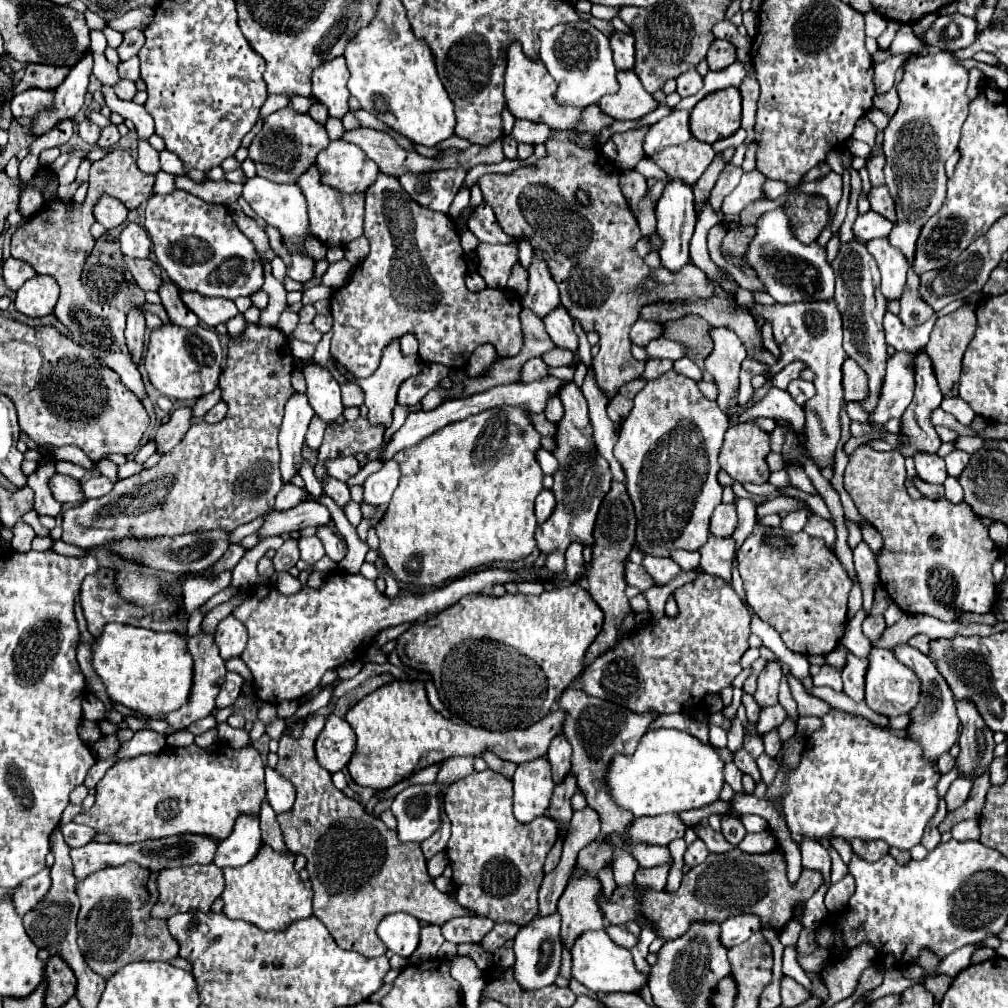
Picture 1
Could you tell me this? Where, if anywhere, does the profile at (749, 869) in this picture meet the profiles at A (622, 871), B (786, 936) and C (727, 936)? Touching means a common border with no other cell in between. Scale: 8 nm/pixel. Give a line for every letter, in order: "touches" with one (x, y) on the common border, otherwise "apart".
A: touches (625, 883)
B: touches (785, 925)
C: touches (744, 913)

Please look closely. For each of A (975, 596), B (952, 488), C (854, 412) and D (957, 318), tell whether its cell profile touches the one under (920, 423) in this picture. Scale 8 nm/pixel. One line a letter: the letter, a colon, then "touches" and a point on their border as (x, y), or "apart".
A: touches (901, 453)
B: apart
C: apart
D: touches (934, 373)

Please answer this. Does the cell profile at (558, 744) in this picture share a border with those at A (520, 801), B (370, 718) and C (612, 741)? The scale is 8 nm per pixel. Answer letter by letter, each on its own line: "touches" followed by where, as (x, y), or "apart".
A: touches (551, 770)
B: touches (550, 743)
C: touches (571, 749)

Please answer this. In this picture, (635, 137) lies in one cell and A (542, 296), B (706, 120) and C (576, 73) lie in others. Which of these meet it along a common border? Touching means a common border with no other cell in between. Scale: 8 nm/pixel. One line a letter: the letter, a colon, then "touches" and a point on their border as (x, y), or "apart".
A: apart
B: apart
C: apart

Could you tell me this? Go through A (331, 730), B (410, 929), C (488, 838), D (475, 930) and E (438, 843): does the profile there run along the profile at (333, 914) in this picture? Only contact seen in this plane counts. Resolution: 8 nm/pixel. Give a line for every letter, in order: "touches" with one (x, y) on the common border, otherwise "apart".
A: touches (315, 751)
B: touches (393, 913)
C: touches (464, 906)
D: touches (456, 917)
E: touches (422, 851)

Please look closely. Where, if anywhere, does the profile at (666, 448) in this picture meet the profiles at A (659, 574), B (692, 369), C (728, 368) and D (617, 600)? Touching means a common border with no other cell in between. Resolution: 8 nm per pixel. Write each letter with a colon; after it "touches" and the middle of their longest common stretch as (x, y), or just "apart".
A: touches (657, 555)
B: touches (685, 375)
C: touches (720, 407)
D: touches (634, 513)

